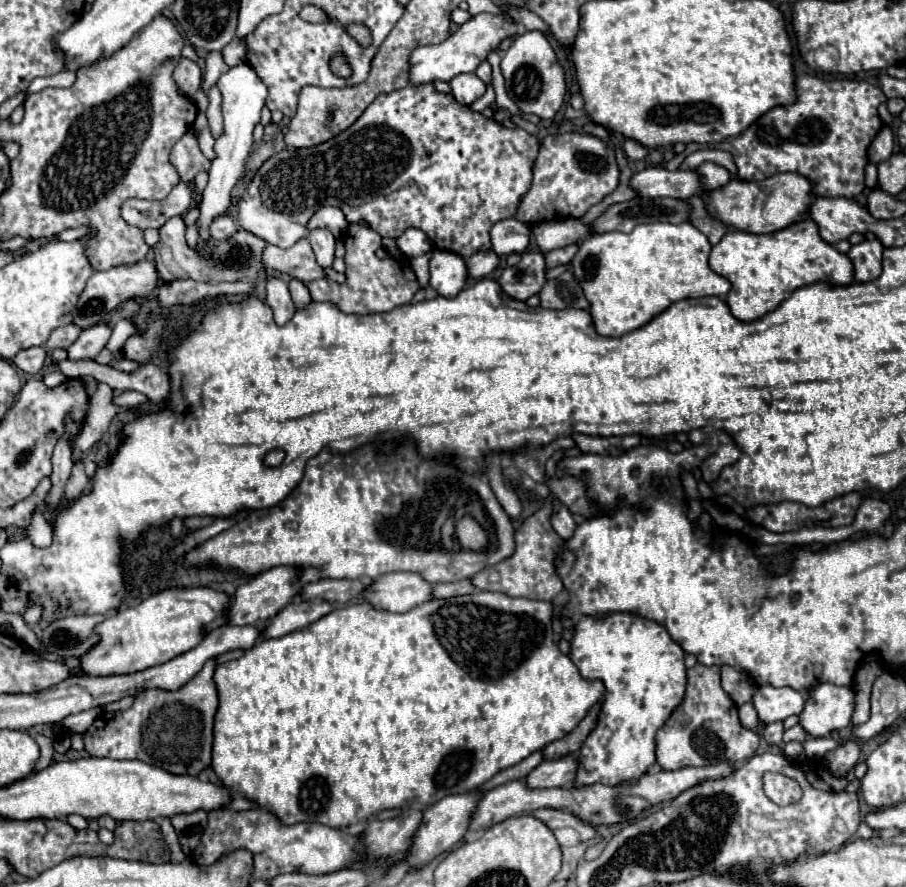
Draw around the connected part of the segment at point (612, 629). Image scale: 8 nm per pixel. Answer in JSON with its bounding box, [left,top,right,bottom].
[569,614,685,788]

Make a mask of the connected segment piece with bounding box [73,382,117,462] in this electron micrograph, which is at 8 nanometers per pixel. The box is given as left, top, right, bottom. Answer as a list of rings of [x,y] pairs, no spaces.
[[[99,382],[95,394],[91,396],[89,416],[75,442],[75,454],[73,454],[75,462],[81,458],[85,450],[89,450],[97,440],[101,440],[115,414],[117,414],[117,406],[113,404],[113,388],[105,382]]]

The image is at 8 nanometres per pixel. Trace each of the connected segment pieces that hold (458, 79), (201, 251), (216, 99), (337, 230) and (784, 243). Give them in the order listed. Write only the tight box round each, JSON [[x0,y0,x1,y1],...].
[[451,74,485,104],[153,216,267,284],[207,86,223,138],[307,206,349,240],[709,218,853,322]]

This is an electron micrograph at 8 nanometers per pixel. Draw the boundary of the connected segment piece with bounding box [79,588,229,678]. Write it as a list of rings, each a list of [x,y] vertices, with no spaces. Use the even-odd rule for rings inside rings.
[[[171,588],[141,604],[125,610],[117,610],[95,626],[95,634],[101,638],[79,658],[79,672],[83,676],[111,676],[133,674],[157,664],[165,664],[171,658],[191,650],[201,640],[201,626],[221,616],[229,598],[211,588]]]

